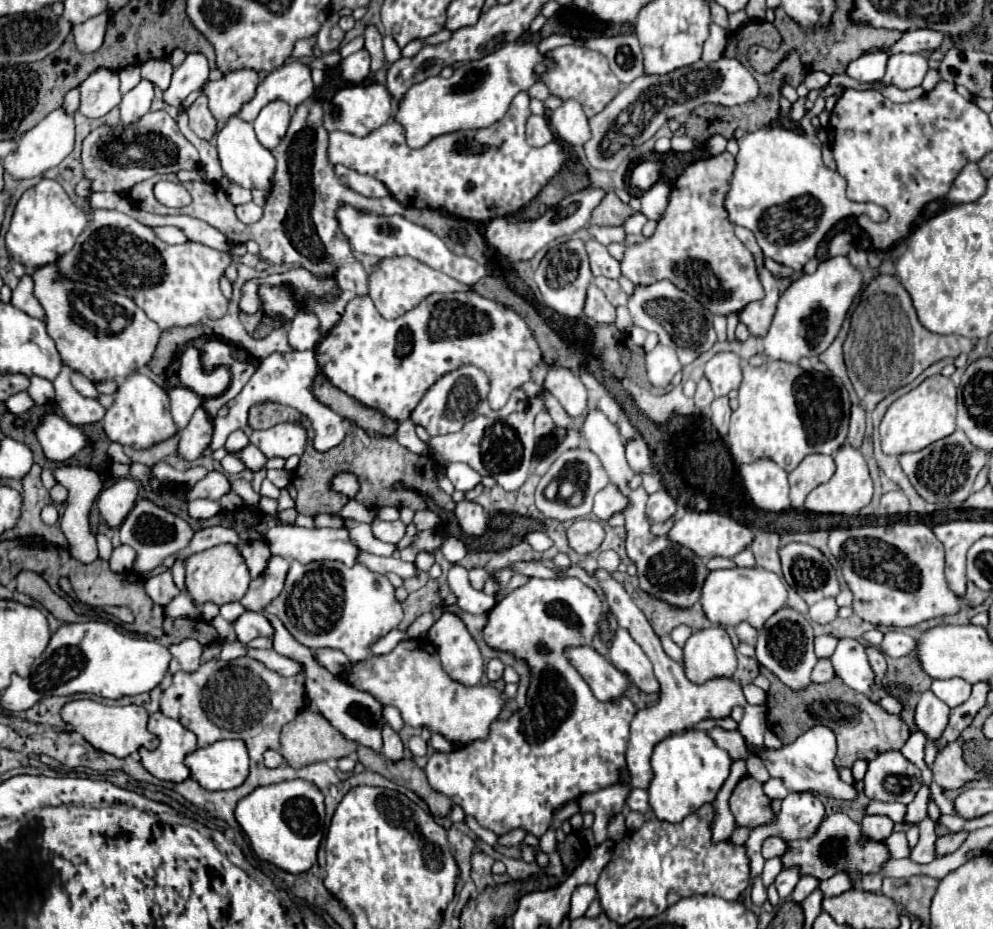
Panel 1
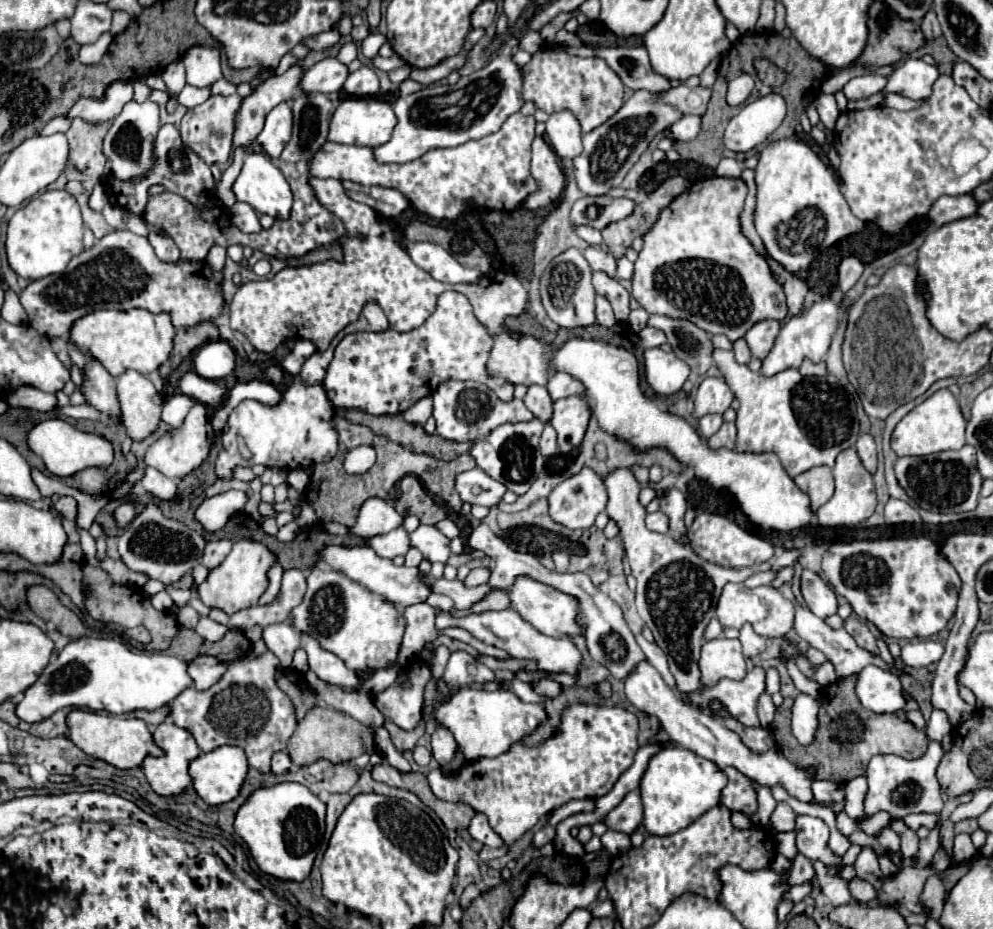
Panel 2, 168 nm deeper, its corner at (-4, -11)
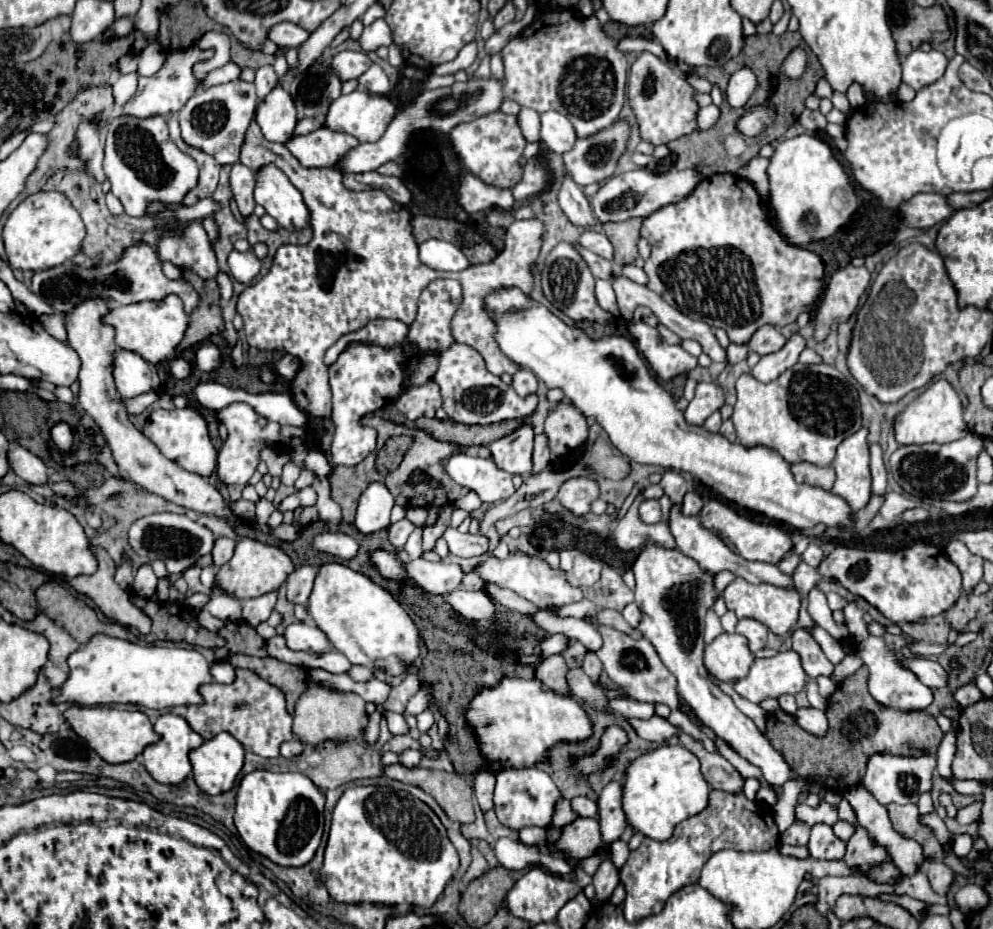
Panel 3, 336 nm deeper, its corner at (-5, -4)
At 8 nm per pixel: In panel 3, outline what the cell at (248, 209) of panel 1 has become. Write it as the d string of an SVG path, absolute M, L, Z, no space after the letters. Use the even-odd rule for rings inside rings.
M236 163L232 167L232 173L230 173L230 187L232 187L232 195L238 203L238 209L242 213L244 219L248 219L252 213L254 213L254 185L256 185L256 175L252 169L248 169L246 165L242 163Z

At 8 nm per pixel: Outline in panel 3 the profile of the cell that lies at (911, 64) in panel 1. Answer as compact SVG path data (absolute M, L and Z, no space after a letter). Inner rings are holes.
M916 49L902 59L902 83L910 85L914 91L920 91L922 87L932 85L944 75L946 63L946 57L936 49Z

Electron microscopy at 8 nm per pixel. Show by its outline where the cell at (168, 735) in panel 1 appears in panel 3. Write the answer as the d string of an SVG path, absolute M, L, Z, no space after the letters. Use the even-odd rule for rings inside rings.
M174 713L162 715L162 717L154 723L154 731L160 735L160 741L154 743L154 745L148 745L148 747L144 749L144 753L142 753L144 761L142 761L142 763L144 763L146 771L152 775L154 781L166 783L166 785L178 785L178 783L182 783L182 781L188 777L188 773L192 771L192 763L190 763L190 759L188 759L188 753L190 753L192 749L198 749L198 747L204 743L204 739L202 739L196 731L192 731L190 725L188 725L180 715L174 715Z

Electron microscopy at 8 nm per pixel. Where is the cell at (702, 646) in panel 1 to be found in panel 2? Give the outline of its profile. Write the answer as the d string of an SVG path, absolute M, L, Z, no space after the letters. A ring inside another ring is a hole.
M715 638L705 642L701 648L699 668L701 682L707 688L717 684L721 678L743 680L747 674L747 666L741 654L741 642L727 638Z

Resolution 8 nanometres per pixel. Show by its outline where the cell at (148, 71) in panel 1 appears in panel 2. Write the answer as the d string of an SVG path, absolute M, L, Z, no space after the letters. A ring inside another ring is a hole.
M185 86L183 92L179 94L179 102L187 108L193 108L197 104L203 104L211 96L211 86L205 88L195 88L195 86Z

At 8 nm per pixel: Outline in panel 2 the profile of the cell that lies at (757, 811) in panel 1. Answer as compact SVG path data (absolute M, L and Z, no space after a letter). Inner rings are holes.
M725 768L727 786L721 792L721 804L729 810L741 810L743 814L751 816L757 810L757 792L753 790L747 776L737 772L735 768Z

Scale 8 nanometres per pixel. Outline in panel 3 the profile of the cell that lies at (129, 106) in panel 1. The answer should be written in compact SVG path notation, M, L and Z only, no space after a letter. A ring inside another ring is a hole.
M118 115L110 119L106 125L104 145L104 171L112 183L112 193L122 201L130 217L142 217L148 201L162 201L166 205L180 203L182 197L198 183L196 161L170 141L166 119L162 115L152 115L146 119Z

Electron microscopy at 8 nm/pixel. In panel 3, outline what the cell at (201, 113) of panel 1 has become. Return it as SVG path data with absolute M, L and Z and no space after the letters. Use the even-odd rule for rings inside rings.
M242 79L198 91L194 97L186 101L186 105L178 113L182 139L184 143L212 155L216 163L232 165L238 161L242 137L250 121L254 119L256 105L258 105L258 97L256 97L254 83L246 83Z

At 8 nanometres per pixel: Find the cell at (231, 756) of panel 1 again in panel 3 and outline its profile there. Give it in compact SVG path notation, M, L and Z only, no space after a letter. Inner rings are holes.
M218 733L190 753L196 785L208 795L220 795L234 787L244 765L242 745L230 733Z

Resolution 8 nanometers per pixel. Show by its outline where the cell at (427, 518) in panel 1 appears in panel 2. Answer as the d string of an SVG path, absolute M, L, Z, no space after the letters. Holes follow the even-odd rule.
M445 518L445 520L441 520L439 524L435 524L447 538L457 538L459 536L459 528L457 528L457 524L453 522L453 520L449 520L449 518Z

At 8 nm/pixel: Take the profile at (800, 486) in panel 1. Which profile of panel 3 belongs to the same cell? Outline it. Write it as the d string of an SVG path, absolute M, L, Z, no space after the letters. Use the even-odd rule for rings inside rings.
M796 463L792 465L792 473L798 483L832 489L834 483L834 469L832 467L818 467L814 463Z

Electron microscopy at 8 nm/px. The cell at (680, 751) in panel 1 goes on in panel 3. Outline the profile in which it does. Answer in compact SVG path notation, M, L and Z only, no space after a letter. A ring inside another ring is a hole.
M662 745L644 753L628 767L622 805L628 823L636 831L650 839L666 841L680 821L706 809L710 791L712 789L700 771L700 761L692 751L684 745Z

